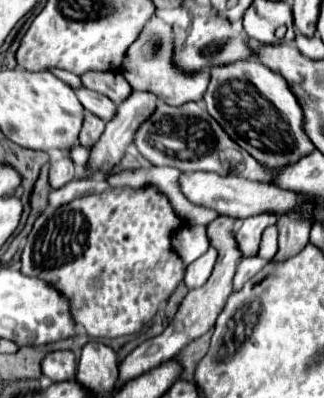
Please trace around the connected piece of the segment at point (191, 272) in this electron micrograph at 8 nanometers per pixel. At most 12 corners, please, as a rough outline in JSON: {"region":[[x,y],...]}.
{"region":[[217,250],[205,254],[186,268],[186,286],[202,286],[214,268]]}

